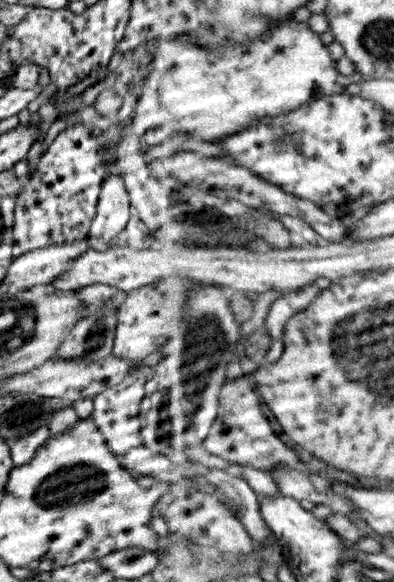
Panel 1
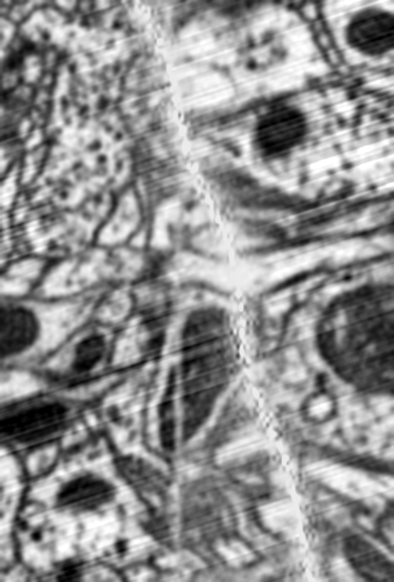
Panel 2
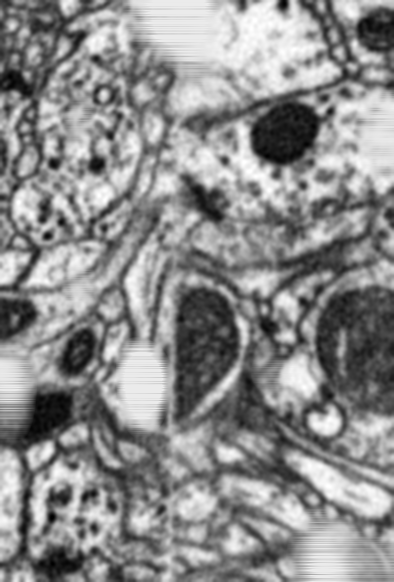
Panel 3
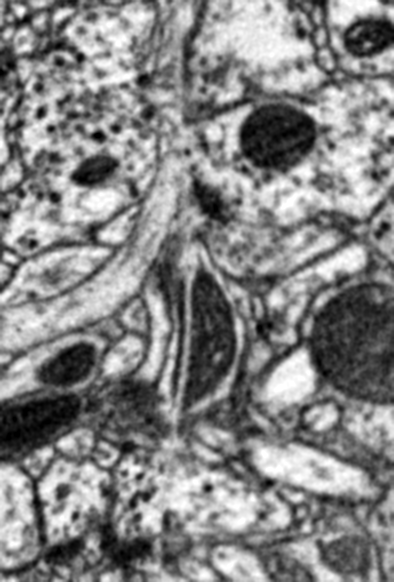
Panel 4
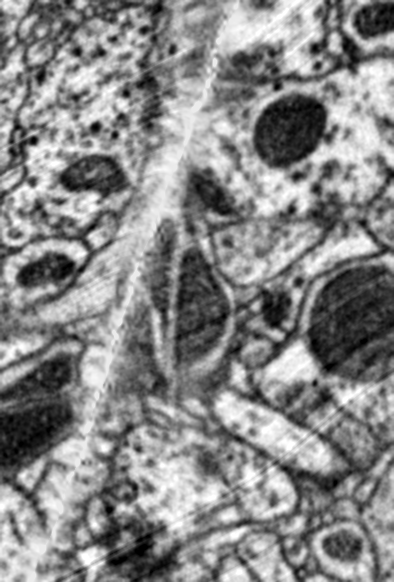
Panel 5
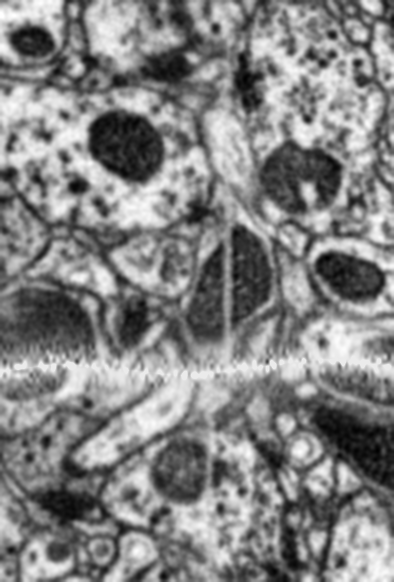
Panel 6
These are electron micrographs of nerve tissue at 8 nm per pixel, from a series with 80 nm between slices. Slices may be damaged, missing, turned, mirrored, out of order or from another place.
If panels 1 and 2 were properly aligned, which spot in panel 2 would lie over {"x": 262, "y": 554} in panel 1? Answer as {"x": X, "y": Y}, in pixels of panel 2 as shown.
{"x": 266, "y": 562}

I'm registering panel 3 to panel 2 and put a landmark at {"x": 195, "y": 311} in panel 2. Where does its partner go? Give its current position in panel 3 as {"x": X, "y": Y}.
{"x": 191, "y": 302}

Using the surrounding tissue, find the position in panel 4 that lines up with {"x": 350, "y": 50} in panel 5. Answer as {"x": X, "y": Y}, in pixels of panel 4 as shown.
{"x": 338, "y": 68}

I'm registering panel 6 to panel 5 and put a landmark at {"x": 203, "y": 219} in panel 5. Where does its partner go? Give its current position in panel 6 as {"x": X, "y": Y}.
{"x": 206, "y": 230}

